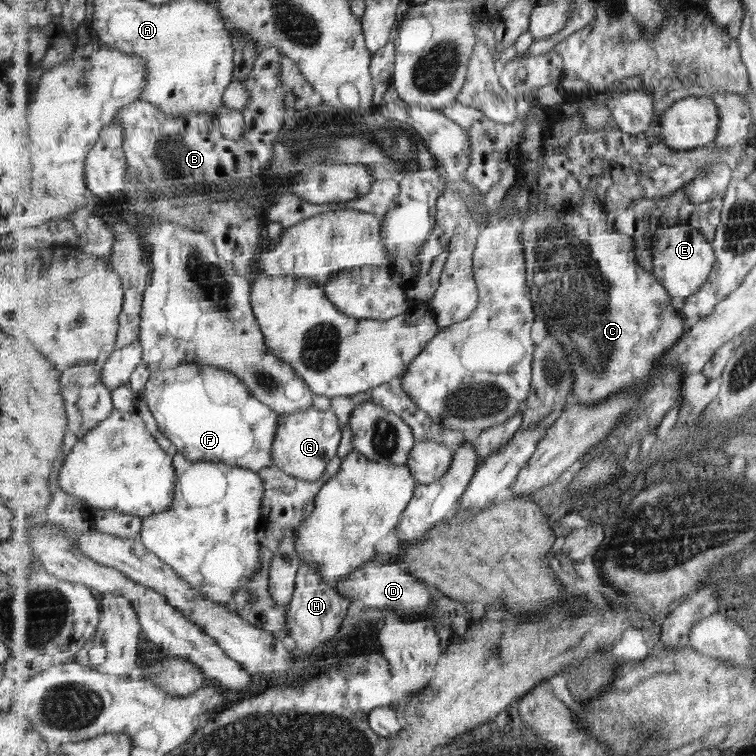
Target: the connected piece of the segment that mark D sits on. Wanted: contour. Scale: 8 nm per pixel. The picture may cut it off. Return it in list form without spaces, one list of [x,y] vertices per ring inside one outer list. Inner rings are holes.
[[[367,561],[363,567],[359,567],[359,570],[341,579],[335,587],[340,595],[349,598],[351,602],[362,602],[364,606],[377,607],[385,613],[407,613],[409,615],[423,613],[429,619],[438,619],[428,586],[394,561],[379,566],[373,561]]]

